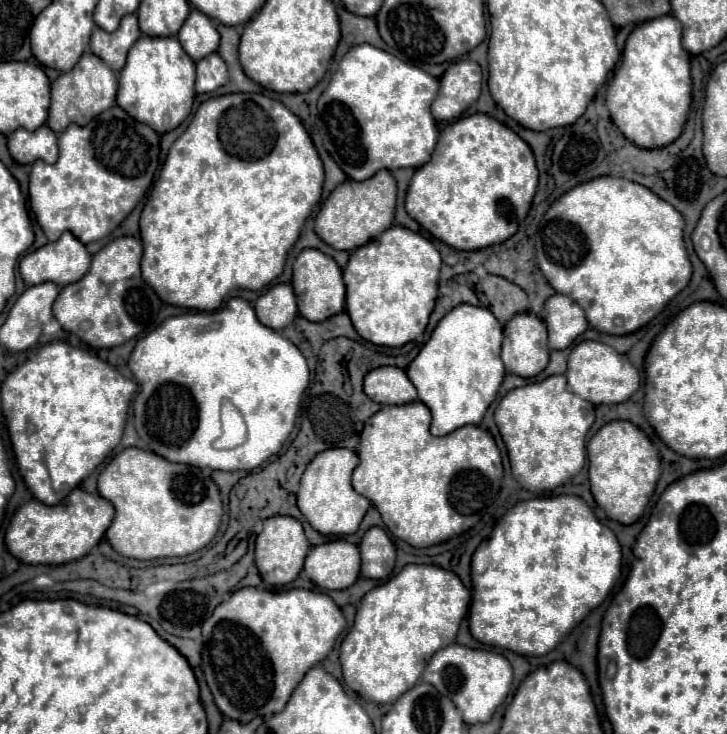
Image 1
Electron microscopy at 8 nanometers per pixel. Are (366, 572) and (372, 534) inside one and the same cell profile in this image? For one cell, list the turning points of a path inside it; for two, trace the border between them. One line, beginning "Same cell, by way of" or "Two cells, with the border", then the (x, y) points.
Same cell, by way of (364, 552)

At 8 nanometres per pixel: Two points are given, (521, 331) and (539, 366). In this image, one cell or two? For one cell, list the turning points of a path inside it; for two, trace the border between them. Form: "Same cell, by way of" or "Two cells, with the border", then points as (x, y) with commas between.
Same cell, by way of (534, 361)

